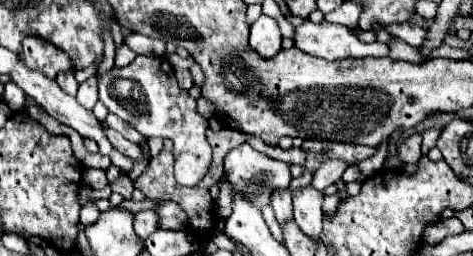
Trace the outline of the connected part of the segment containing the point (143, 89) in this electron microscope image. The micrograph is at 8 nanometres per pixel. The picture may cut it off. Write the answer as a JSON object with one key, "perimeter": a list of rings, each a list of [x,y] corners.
{"perimeter":[[[139,55],[127,67],[113,67],[111,71],[97,75],[97,81],[99,81],[99,101],[109,109],[109,113],[113,113],[119,119],[127,121],[129,125],[133,125],[145,139],[165,137],[175,143],[175,179],[179,185],[195,187],[205,177],[205,173],[211,165],[211,147],[207,145],[207,139],[205,139],[209,121],[197,113],[197,101],[177,85],[173,67],[165,57]]]}

